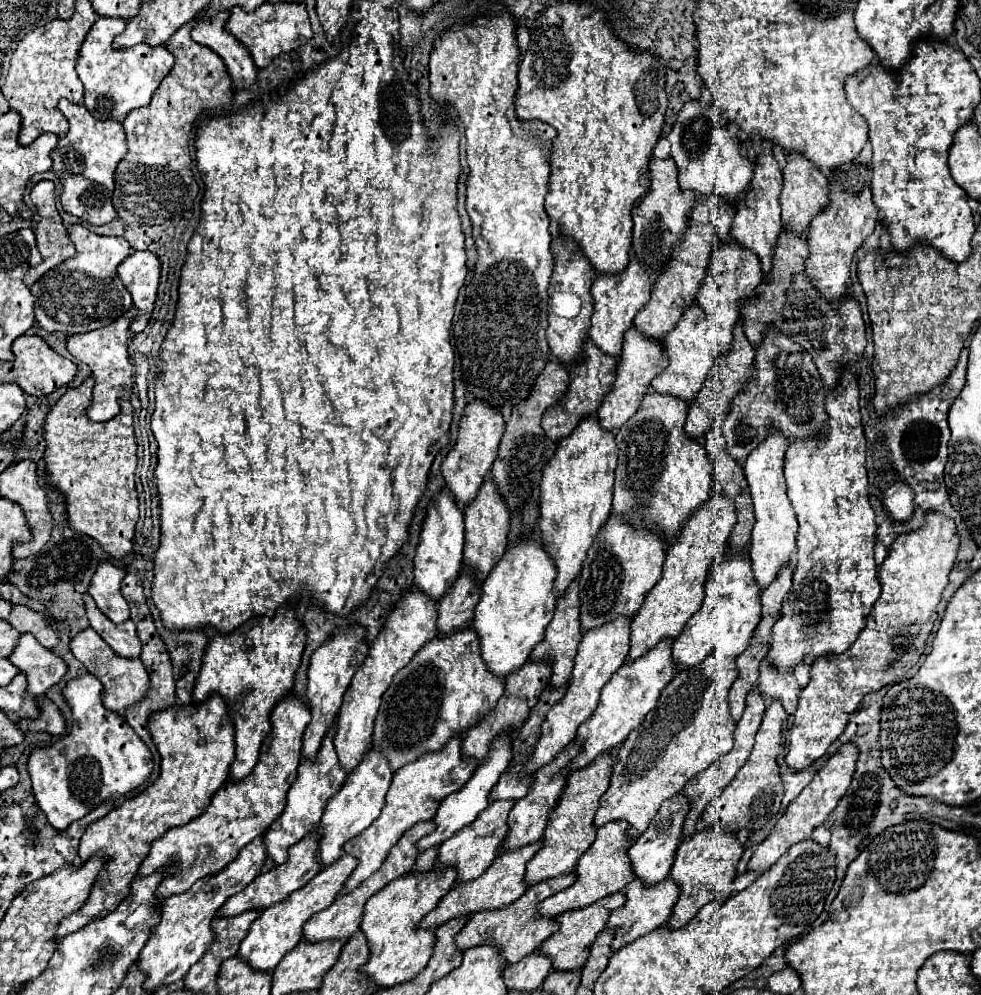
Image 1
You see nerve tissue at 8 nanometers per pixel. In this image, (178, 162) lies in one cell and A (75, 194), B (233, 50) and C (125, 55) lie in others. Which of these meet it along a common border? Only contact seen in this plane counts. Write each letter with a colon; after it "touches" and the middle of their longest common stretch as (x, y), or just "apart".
A: touches (116, 169)
B: touches (214, 52)
C: touches (158, 85)

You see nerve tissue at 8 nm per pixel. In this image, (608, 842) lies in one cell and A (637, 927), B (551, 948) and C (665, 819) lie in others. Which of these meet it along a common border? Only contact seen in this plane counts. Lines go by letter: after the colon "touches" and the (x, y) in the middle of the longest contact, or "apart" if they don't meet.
A: touches (628, 883)
B: touches (590, 904)
C: touches (630, 861)

